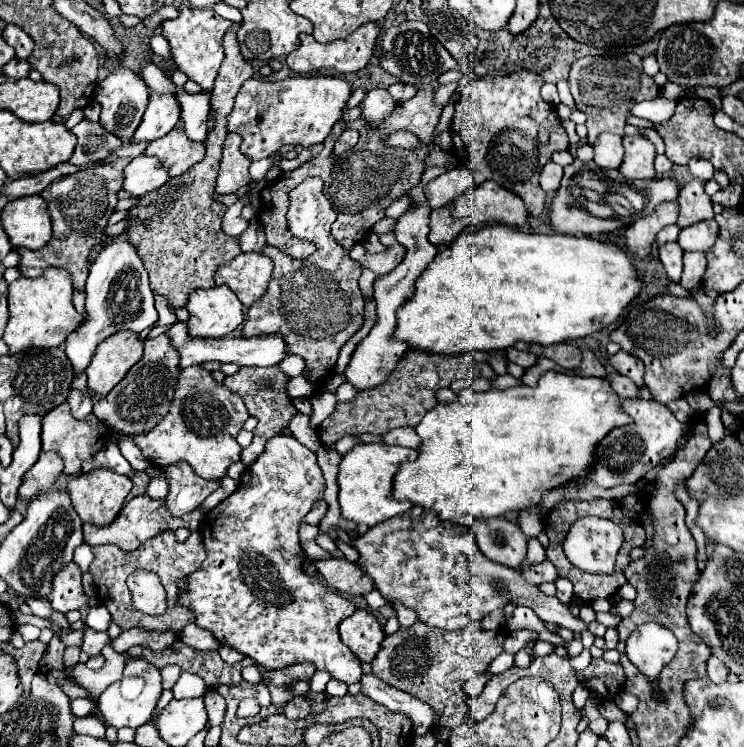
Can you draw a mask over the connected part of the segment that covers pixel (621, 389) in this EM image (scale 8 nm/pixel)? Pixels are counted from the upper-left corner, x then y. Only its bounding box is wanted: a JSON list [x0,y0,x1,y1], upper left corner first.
[608,374,640,400]

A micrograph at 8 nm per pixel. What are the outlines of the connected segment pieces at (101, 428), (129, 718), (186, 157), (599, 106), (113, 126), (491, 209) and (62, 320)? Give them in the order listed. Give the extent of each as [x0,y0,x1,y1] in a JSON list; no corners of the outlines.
[[42,402,112,476],[98,654,162,728],[144,126,204,178],[570,54,660,144],[94,66,150,140],[454,180,528,228],[2,268,82,354]]

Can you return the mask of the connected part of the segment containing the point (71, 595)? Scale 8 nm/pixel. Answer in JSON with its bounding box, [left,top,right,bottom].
[50,562,90,614]

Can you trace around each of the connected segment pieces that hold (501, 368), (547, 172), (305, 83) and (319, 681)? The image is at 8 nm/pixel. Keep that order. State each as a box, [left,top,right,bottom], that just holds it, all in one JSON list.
[[488,352,506,374],[540,162,562,194],[228,76,350,160],[310,670,330,692]]

